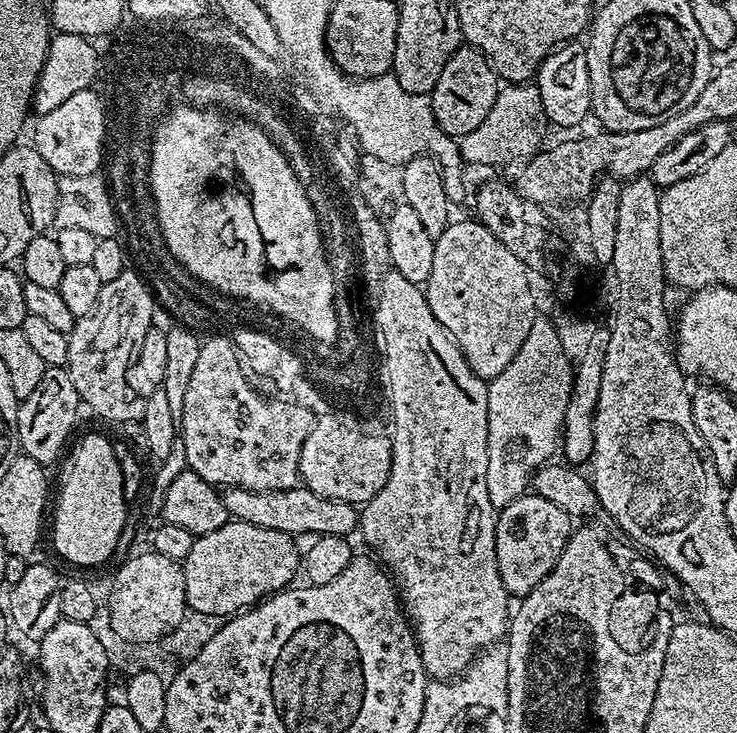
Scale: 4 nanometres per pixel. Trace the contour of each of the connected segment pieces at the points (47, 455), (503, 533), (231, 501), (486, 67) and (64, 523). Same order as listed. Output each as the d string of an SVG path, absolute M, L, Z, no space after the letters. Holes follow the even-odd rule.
M45 367L42 382L38 382L34 394L19 401L16 410L16 439L19 451L25 456L34 458L34 462L45 466L51 466L56 459L59 461L69 443L68 435L76 424L76 411L79 408L82 408L82 401L74 390L74 382L67 367ZM64 443L66 443L65 448ZM60 451L62 451L61 456Z
M525 494L498 512L496 518L496 561L498 574L509 597L523 598L552 572L566 542L572 537L574 520L559 506L537 494Z
M297 486L286 490L246 490L245 488L224 488L222 495L224 505L229 517L242 522L250 522L250 526L262 526L266 530L278 530L285 532L287 536L296 536L314 531L321 536L342 536L351 537L351 532L355 533L358 528L358 508L350 502L342 502L338 498L322 498L314 494L314 490Z
M461 46L446 62L434 90L430 93L434 118L438 126L453 138L470 134L470 130L478 130L486 114L490 114L490 106L494 106L494 98L502 87L496 71L488 59L477 48Z
M92 432L71 445L60 472L60 493L55 493L56 517L52 520L52 544L64 560L72 564L101 564L110 558L128 507L122 494L122 470L114 458L112 440Z

